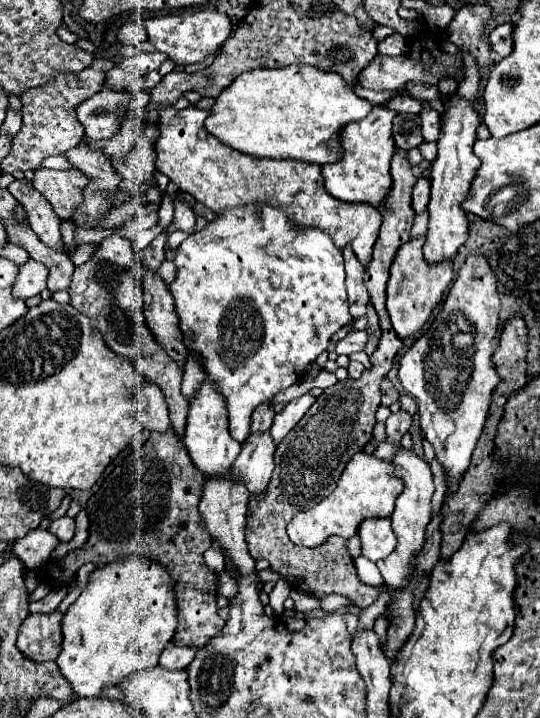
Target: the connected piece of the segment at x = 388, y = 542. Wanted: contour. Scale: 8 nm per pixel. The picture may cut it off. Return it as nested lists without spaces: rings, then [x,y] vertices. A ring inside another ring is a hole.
[[[389,518],[365,520],[359,528],[359,538],[363,544],[363,556],[371,562],[387,558],[397,546]]]

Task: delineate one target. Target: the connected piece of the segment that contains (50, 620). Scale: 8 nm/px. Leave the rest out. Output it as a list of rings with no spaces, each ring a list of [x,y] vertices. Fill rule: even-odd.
[[[55,610],[51,614],[29,614],[17,636],[17,648],[35,662],[55,660],[61,652],[61,618],[63,612]]]

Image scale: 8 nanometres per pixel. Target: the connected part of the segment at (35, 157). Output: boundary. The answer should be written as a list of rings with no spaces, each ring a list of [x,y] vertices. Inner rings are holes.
[[[105,58],[93,60],[91,66],[81,70],[81,74],[59,74],[53,78],[53,82],[47,82],[43,88],[33,88],[21,94],[21,112],[23,112],[23,126],[19,134],[13,138],[13,148],[1,162],[1,172],[11,174],[15,170],[37,170],[41,168],[41,162],[47,156],[53,154],[65,154],[73,146],[81,142],[85,136],[85,128],[81,128],[81,122],[77,120],[75,106],[81,104],[85,98],[91,98],[97,94],[97,90],[103,88],[107,72],[115,64]]]

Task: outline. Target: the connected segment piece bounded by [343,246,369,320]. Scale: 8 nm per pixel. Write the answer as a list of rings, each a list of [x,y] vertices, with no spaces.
[[[349,246],[343,248],[343,256],[345,256],[345,272],[347,272],[349,308],[351,308],[351,316],[357,320],[357,318],[365,316],[367,304],[369,304],[369,294],[367,294],[367,288],[363,284],[365,266],[361,266],[361,262],[353,254],[353,250],[349,250]]]

